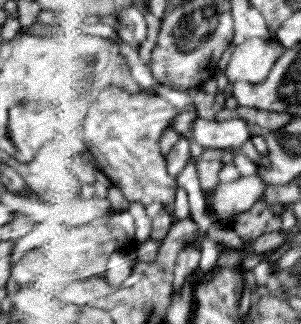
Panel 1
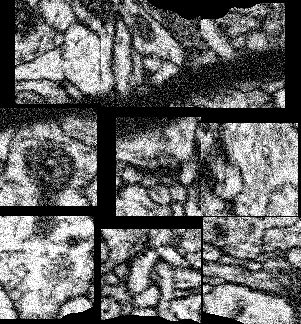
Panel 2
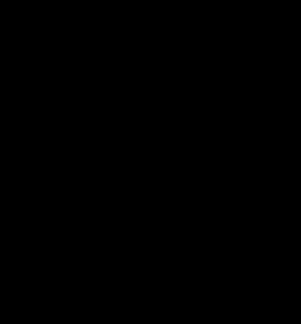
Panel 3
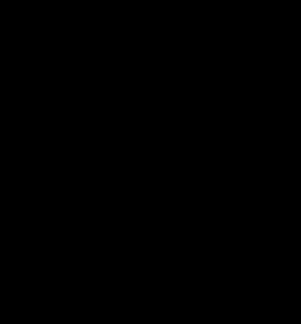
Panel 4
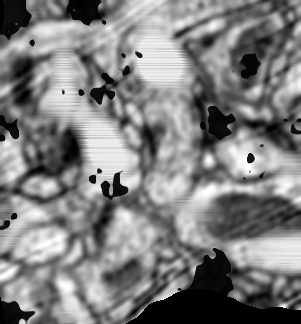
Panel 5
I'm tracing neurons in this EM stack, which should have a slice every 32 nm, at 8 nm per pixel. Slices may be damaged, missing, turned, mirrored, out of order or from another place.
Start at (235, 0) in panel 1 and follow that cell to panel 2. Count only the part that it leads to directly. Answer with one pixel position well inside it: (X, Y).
(45, 67)

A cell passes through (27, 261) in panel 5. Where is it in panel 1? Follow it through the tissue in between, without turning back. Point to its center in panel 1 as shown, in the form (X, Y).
(252, 61)

